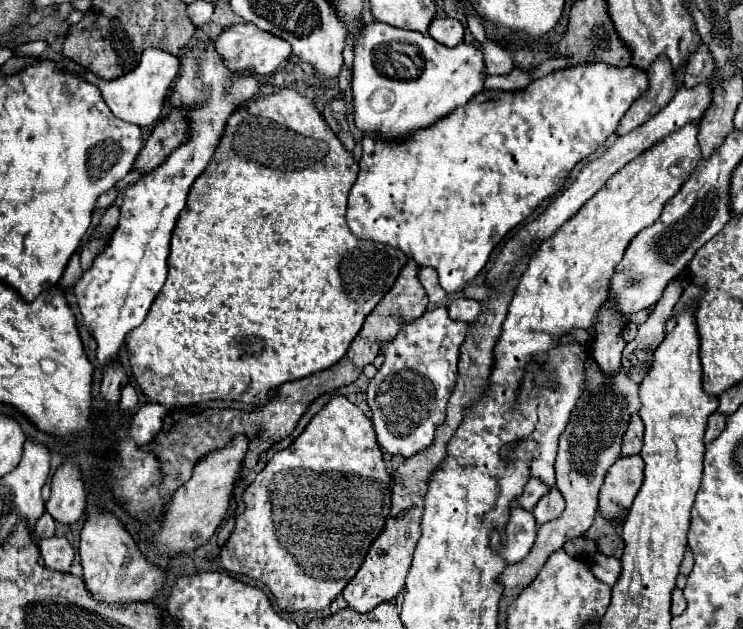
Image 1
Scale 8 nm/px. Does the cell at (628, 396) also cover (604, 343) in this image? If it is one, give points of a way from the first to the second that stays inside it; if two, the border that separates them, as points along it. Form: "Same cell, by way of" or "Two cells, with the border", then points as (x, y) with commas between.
Two cells, with the border (592, 361), (595, 361), (598, 364), (600, 371), (607, 378), (617, 377), (620, 374), (621, 368)

